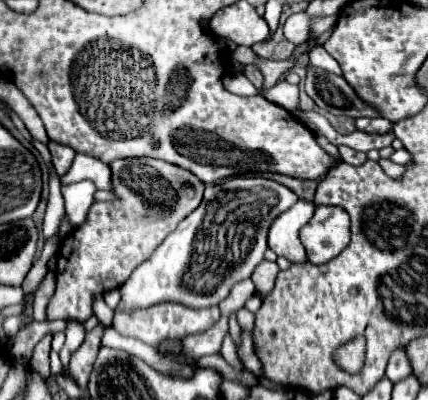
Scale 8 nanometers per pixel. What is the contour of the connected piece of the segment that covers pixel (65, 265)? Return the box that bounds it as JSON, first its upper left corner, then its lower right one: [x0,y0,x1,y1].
[47,156,203,320]

